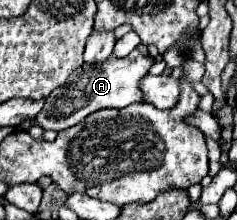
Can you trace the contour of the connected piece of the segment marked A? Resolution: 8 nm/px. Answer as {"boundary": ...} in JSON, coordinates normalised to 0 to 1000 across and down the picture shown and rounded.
{"boundary":[[[578,223],[553,232],[536,259],[451,259],[418,295],[350,295],[325,323],[308,323],[266,395],[241,395],[215,414],[215,432],[190,441],[190,486],[156,523],[156,568],[181,586],[266,595],[325,559],[342,559],[367,523],[392,505],[443,495],[443,486],[536,486],[553,468],[603,468],[603,423],[586,405],[595,359],[629,332],[637,295],[654,286],[646,259],[586,241]]]}

